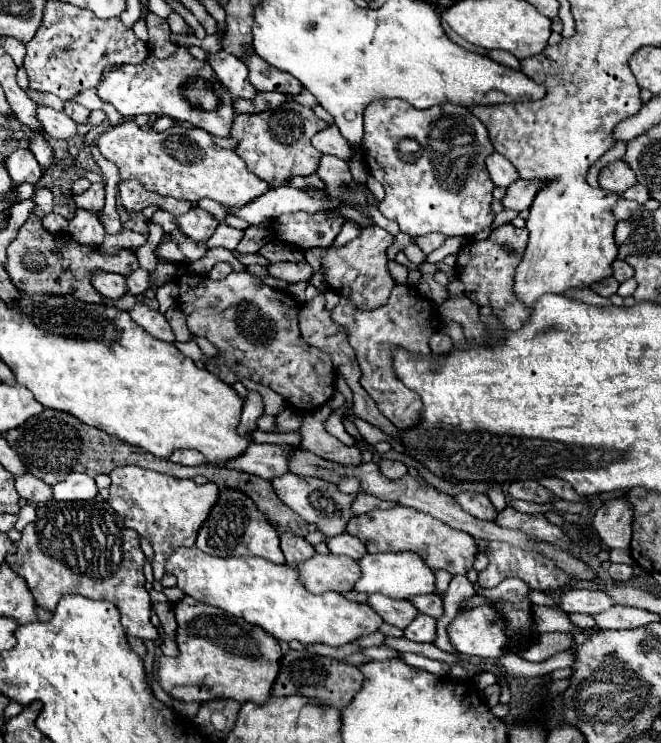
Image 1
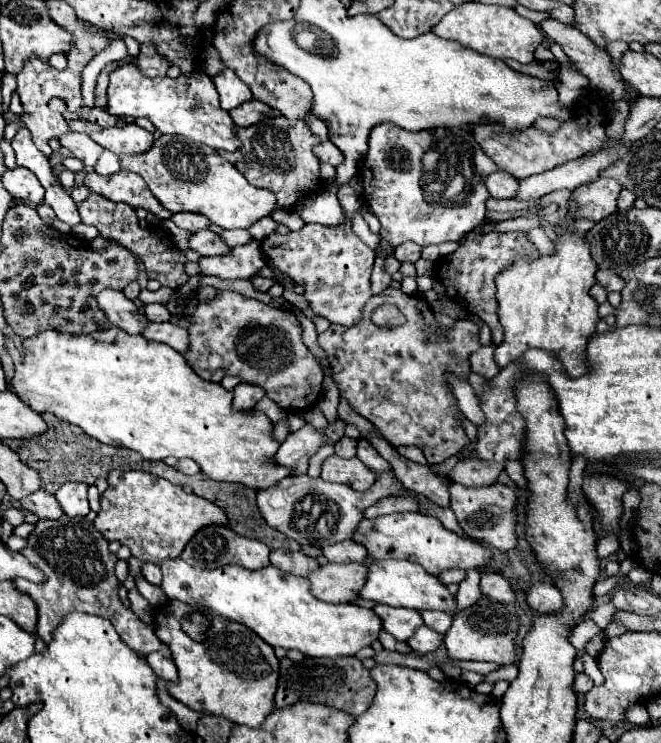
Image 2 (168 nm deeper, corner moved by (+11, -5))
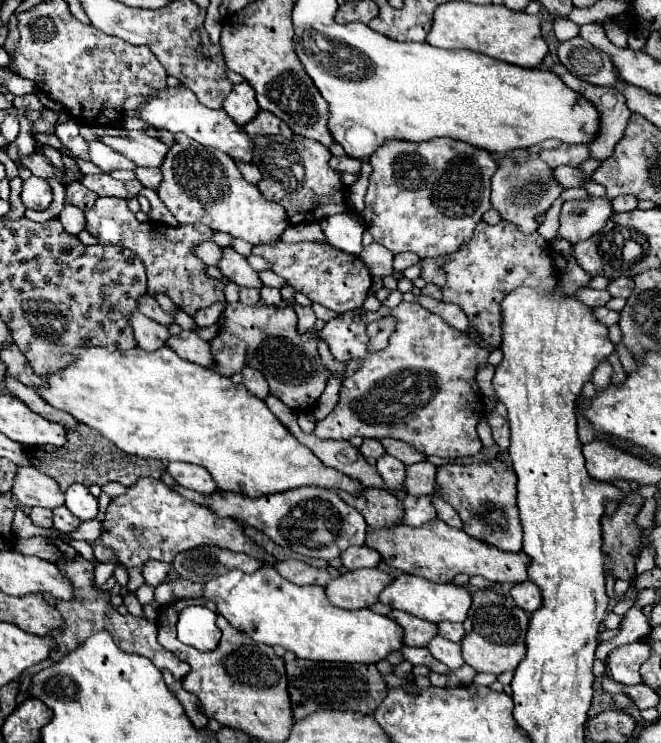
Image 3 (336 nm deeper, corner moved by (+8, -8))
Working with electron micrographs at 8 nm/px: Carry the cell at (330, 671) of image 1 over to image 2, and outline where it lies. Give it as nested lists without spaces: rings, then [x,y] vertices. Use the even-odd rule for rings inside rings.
[[[356,656],[346,658],[306,658],[294,664],[288,658],[280,660],[280,684],[276,690],[276,708],[286,708],[296,702],[318,702],[344,710],[352,716],[360,716],[372,704],[376,684],[370,670],[362,666]]]

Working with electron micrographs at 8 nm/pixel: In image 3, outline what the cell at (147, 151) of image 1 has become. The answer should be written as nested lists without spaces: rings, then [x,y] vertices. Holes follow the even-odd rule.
[[[175,135],[175,143],[159,169],[163,173],[163,181],[157,189],[159,199],[179,223],[203,223],[251,245],[277,241],[289,225],[285,209],[279,203],[267,201],[253,183],[245,181],[233,159],[223,151]]]

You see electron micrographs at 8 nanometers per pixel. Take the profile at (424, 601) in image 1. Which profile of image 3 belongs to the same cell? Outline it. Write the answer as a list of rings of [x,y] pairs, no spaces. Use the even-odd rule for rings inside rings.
[[[443,621],[437,625],[439,627],[439,635],[449,639],[449,641],[455,641],[459,643],[463,639],[463,625],[461,623],[451,623],[451,621]]]

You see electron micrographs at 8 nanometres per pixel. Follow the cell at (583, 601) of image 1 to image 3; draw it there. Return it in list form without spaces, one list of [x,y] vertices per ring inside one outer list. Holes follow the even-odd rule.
[[[523,581],[519,585],[515,585],[511,589],[511,597],[515,599],[515,603],[527,611],[527,613],[533,613],[537,611],[541,605],[543,605],[543,595],[541,595],[541,589],[533,583],[533,581]]]

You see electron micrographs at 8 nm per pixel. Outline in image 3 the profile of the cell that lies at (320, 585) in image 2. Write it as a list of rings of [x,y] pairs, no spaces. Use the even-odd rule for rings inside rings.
[[[355,569],[331,579],[325,595],[331,605],[341,609],[361,609],[377,603],[377,595],[393,577],[381,569]]]

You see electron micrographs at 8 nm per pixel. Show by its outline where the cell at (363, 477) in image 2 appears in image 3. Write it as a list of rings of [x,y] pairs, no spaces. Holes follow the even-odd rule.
[[[363,487],[359,495],[351,495],[347,491],[335,493],[349,505],[355,505],[355,509],[363,511],[363,517],[371,527],[397,525],[399,517],[403,517],[403,505],[399,505],[399,499],[385,489]]]

